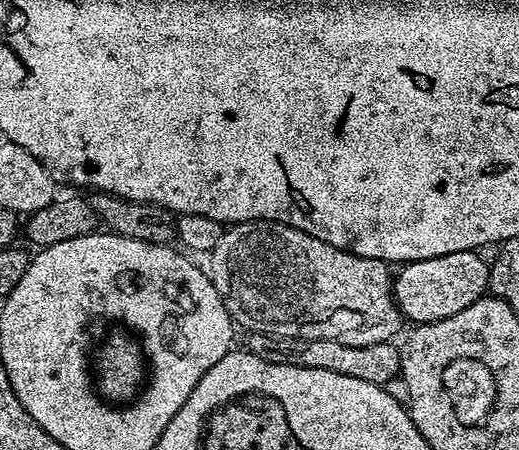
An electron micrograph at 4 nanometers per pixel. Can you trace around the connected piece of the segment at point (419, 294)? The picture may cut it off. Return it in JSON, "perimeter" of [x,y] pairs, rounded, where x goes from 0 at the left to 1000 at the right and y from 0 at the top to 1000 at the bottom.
{"perimeter":[[[892,558],[776,587],[759,611],[759,653],[773,702],[780,711],[794,709],[796,720],[834,718],[875,704],[875,696],[890,696],[898,678],[913,678],[913,669],[921,669],[942,644],[942,587],[936,576],[933,584],[925,567],[931,564]]]}

